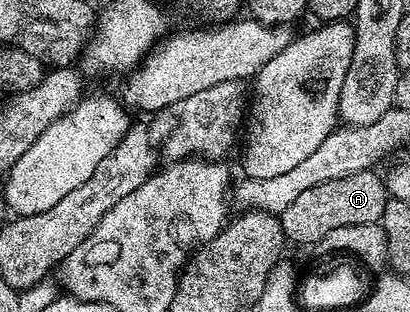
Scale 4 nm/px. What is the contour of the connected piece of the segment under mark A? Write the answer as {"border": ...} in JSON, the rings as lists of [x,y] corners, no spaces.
{"border":[[[366,169],[357,175],[345,175],[345,179],[333,179],[329,183],[317,183],[317,187],[309,187],[309,191],[304,191],[295,202],[285,207],[283,213],[278,214],[284,238],[288,242],[296,241],[299,245],[314,247],[336,227],[382,222],[389,194],[386,180],[377,174],[378,172]]]}

